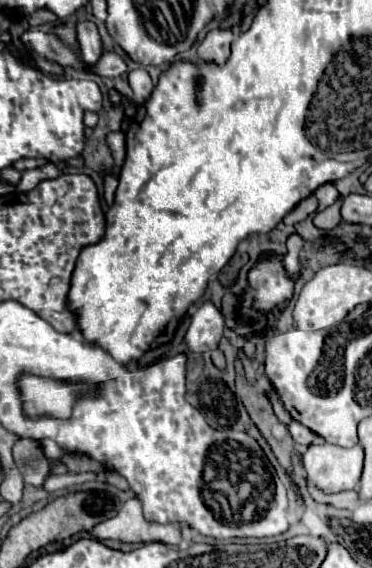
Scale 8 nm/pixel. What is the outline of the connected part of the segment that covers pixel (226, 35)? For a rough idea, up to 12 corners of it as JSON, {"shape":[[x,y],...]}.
{"shape":[[214,28],[198,46],[198,56],[224,64],[230,54],[232,30]]}

